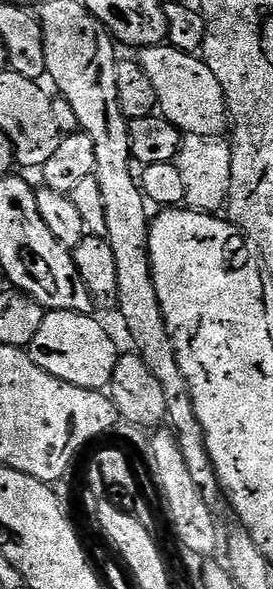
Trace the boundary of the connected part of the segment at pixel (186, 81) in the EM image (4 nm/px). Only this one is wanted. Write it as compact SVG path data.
M168 45L144 48L140 55L141 68L147 77L151 77L151 85L155 85L157 106L167 121L174 123L185 135L212 139L224 136L230 130L229 103L204 58L188 55Z

